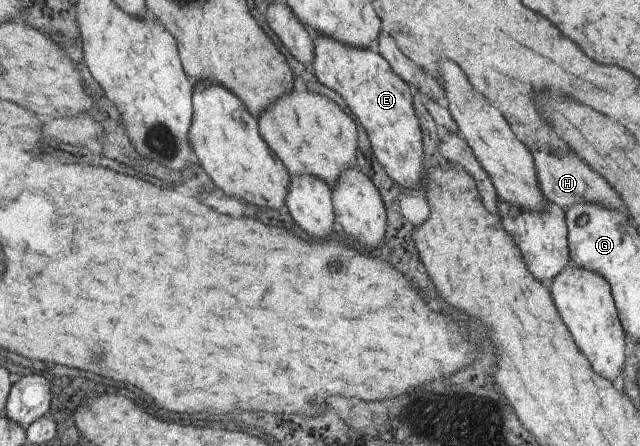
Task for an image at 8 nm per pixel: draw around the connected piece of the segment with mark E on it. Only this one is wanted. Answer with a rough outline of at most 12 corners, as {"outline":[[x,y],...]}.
{"outline":[[317,33],[312,68],[409,190],[424,142],[408,82],[369,47]]}

